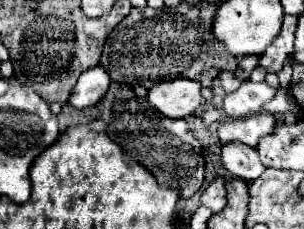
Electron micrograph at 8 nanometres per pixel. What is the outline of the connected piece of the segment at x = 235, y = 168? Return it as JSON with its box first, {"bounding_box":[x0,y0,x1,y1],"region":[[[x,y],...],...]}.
{"bounding_box":[222,141,266,183],"region":[[[238,141],[222,145],[222,165],[230,175],[236,175],[248,183],[254,181],[266,169],[258,157],[258,151]]]}

